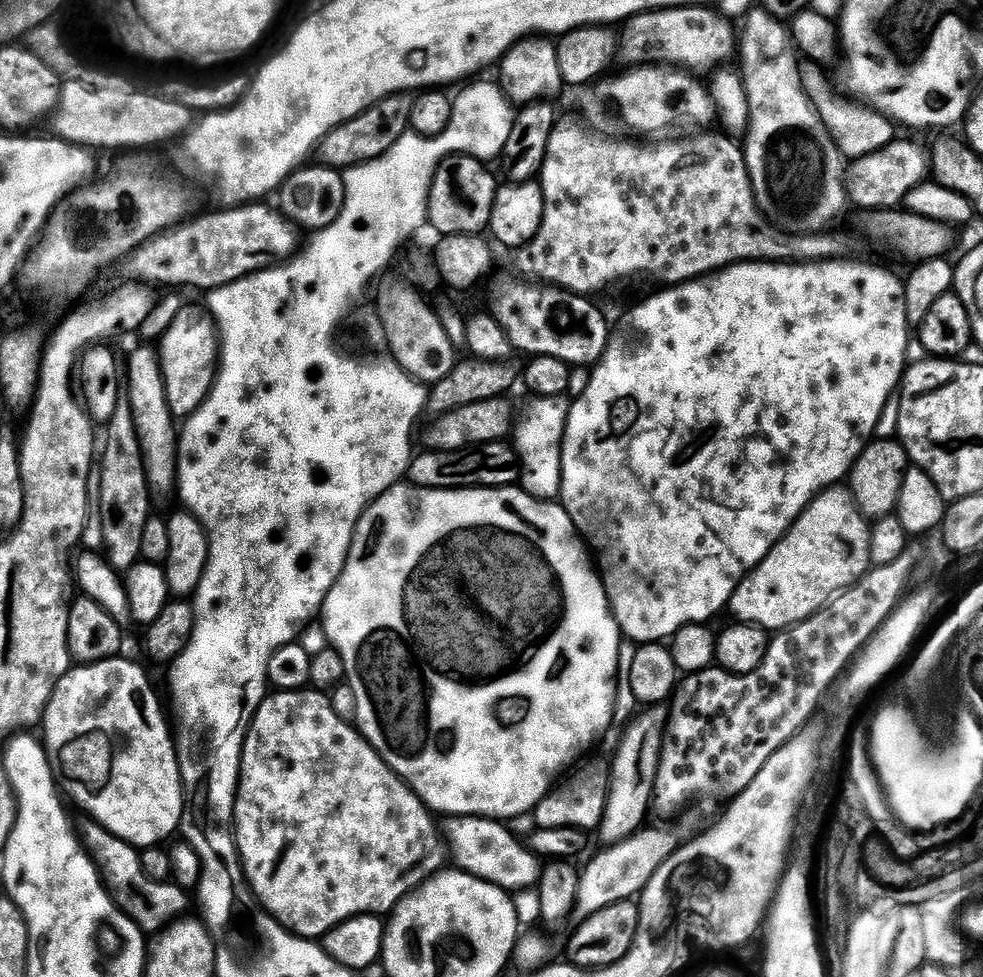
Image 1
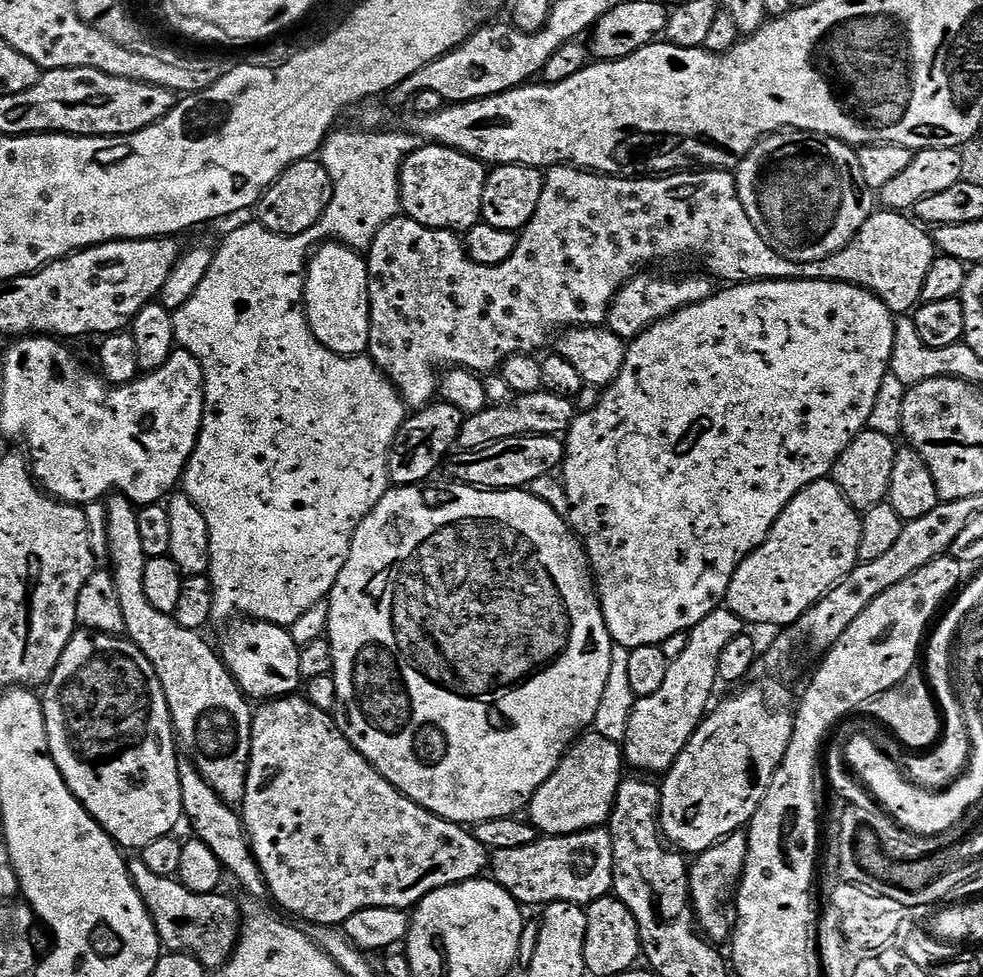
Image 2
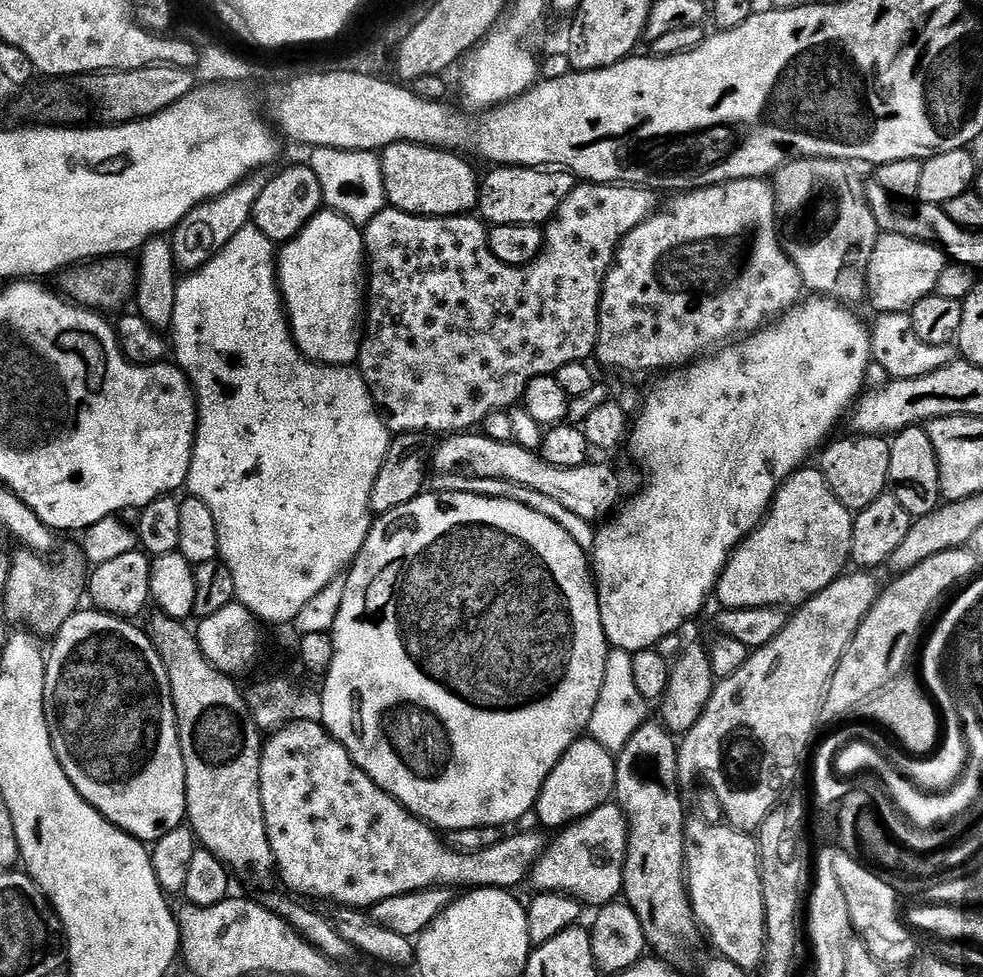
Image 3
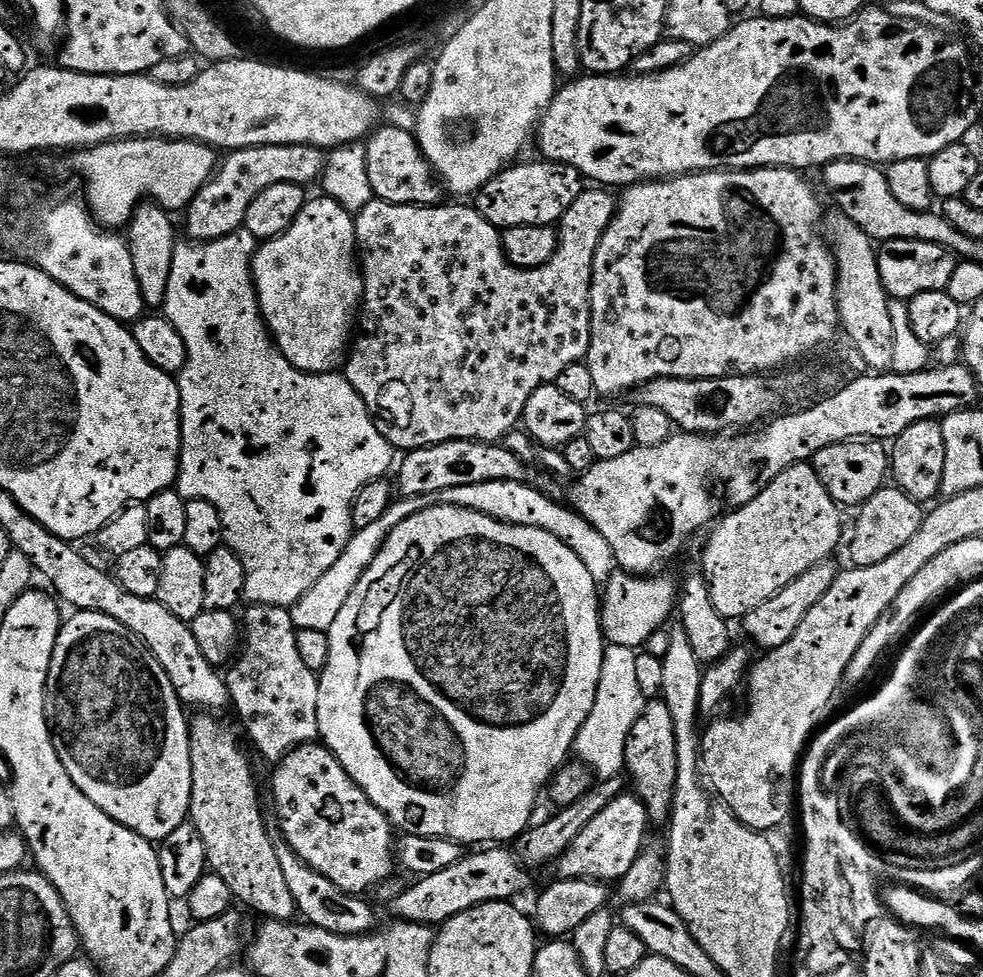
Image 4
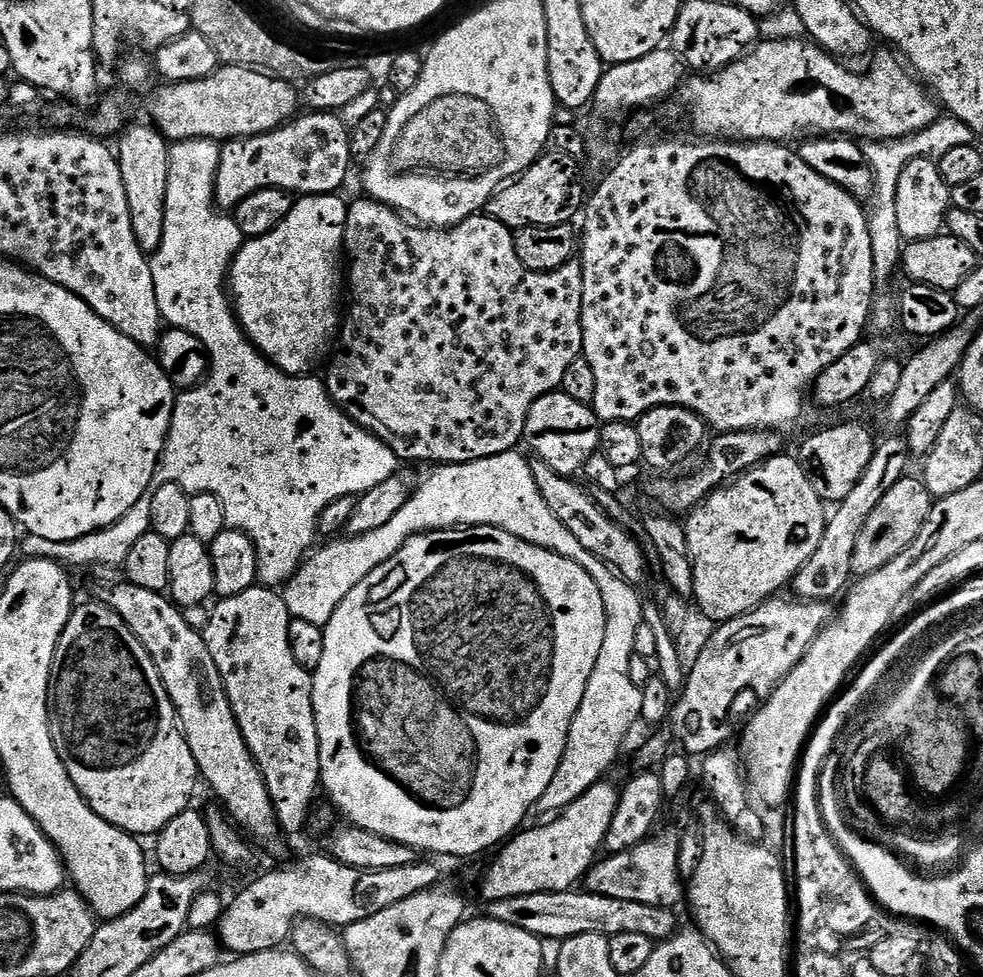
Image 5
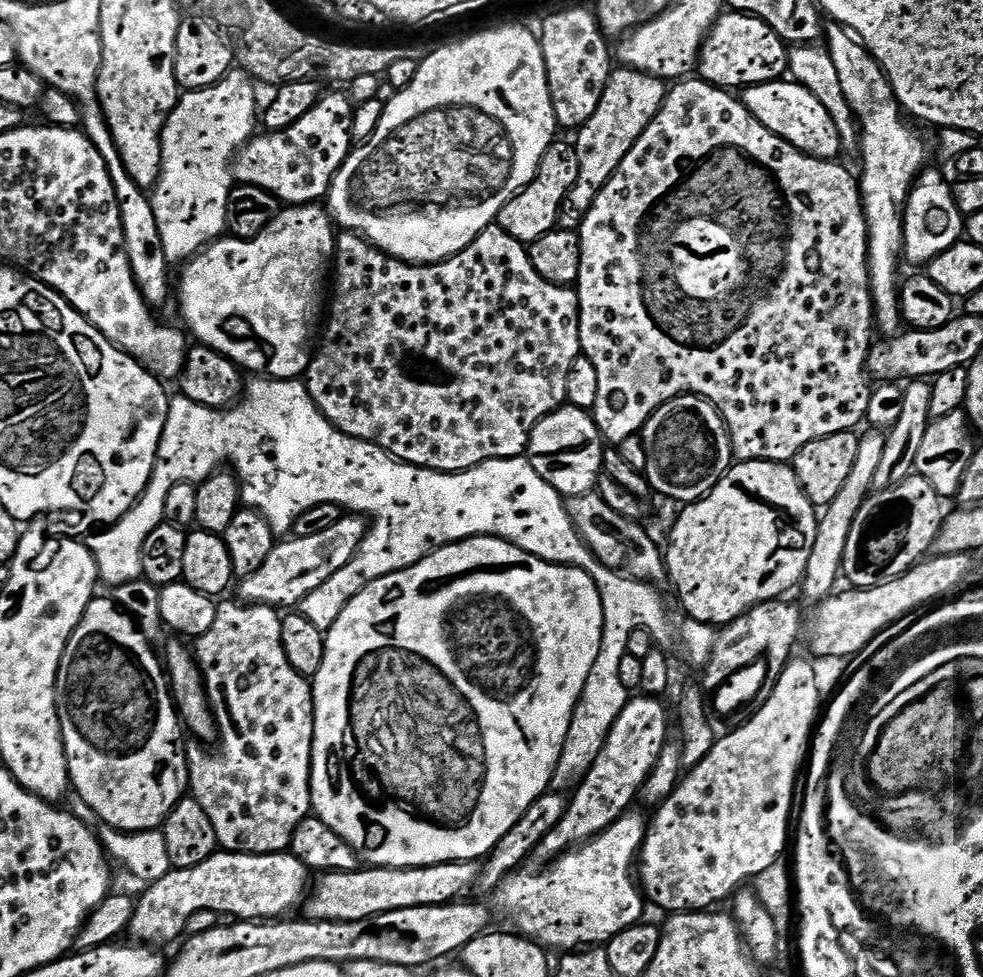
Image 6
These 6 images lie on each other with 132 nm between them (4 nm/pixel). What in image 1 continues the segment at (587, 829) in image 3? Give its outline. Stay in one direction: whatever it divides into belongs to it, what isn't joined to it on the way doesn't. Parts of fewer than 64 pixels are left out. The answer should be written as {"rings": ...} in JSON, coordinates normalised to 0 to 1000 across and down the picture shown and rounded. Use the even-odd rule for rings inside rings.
{"rings":[[[461,835],[455,842],[454,862],[458,867],[459,879],[464,879],[463,887],[467,892],[477,893],[479,897],[512,909],[518,915],[541,911],[548,906],[550,877],[510,840],[495,835]]]}

